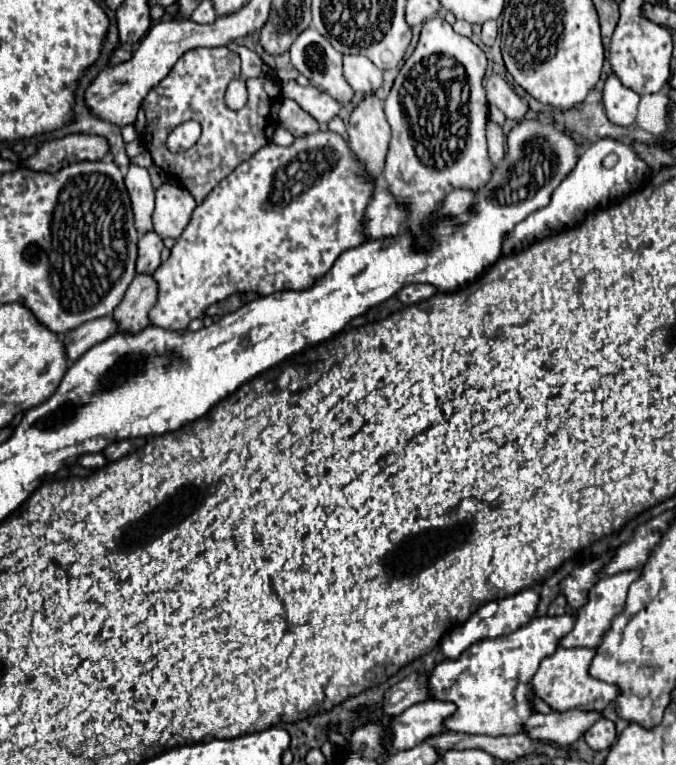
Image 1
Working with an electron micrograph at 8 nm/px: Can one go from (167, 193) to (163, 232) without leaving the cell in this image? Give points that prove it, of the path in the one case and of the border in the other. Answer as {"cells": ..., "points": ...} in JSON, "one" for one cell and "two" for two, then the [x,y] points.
{"cells":"one","points":[[170,204]]}

